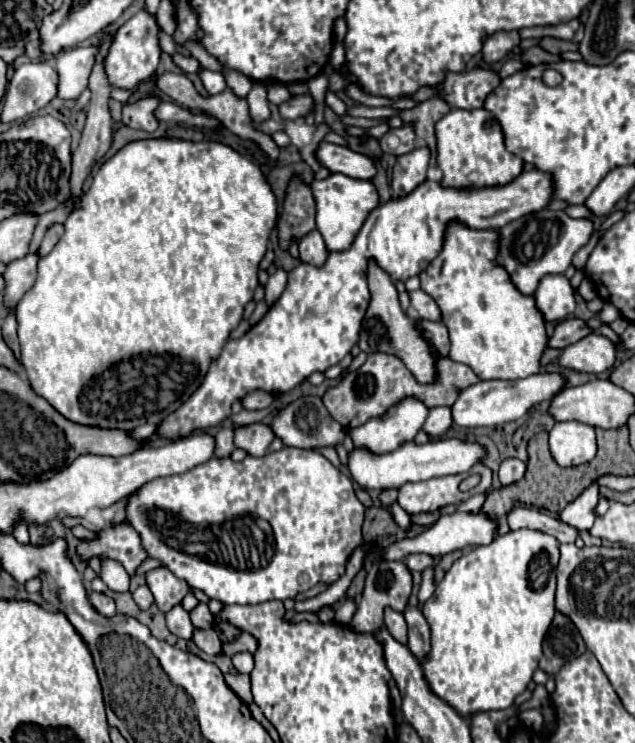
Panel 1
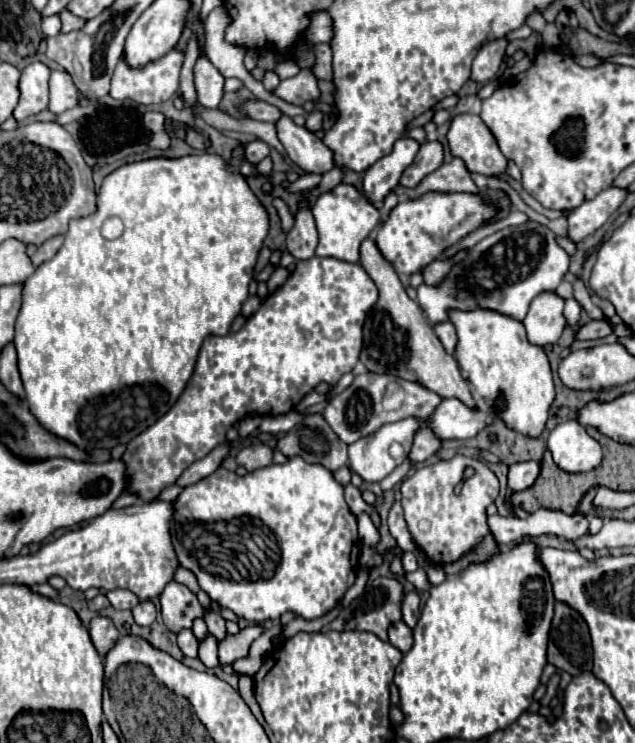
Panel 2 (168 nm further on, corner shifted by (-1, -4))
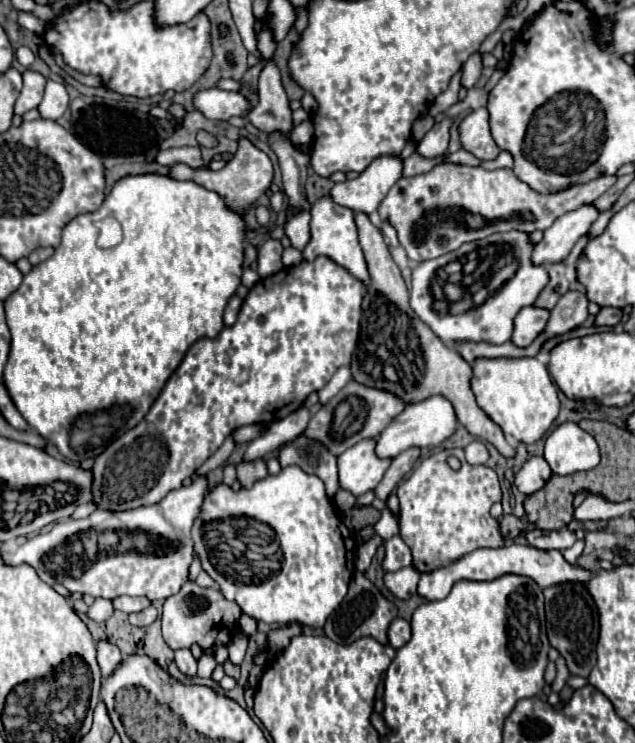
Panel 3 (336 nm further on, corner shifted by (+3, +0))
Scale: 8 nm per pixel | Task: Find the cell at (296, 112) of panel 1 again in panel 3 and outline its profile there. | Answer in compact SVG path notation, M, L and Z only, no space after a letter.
M219 88L199 90L193 96L193 106L209 120L229 120L231 116L245 118L251 108L249 100L239 92L225 92Z

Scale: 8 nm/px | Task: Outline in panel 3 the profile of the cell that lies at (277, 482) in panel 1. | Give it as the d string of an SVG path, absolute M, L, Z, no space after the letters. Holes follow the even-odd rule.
M287 466L277 476L255 482L249 490L233 492L225 484L215 486L203 502L203 514L193 526L193 538L203 570L219 584L223 596L237 602L245 614L267 624L287 626L299 622L313 630L323 630L327 618L347 596L355 570L355 534L343 526L333 502L325 494L323 482L313 474L305 474L299 466ZM251 542L259 542L263 558L247 552Z

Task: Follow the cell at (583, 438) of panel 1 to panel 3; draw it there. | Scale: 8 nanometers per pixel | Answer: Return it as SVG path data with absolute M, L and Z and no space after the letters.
M565 422L545 440L545 460L559 476L585 472L599 464L599 446L575 422Z

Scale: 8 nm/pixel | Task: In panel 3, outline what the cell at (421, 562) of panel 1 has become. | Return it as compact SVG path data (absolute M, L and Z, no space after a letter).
M393 536L393 538L385 540L385 558L381 562L383 572L397 572L405 566L411 566L409 546L399 536Z

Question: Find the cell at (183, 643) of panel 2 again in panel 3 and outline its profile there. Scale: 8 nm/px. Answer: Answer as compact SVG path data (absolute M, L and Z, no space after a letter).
M177 650L175 664L185 676L195 676L195 672L197 672L197 660L191 656L189 650Z

